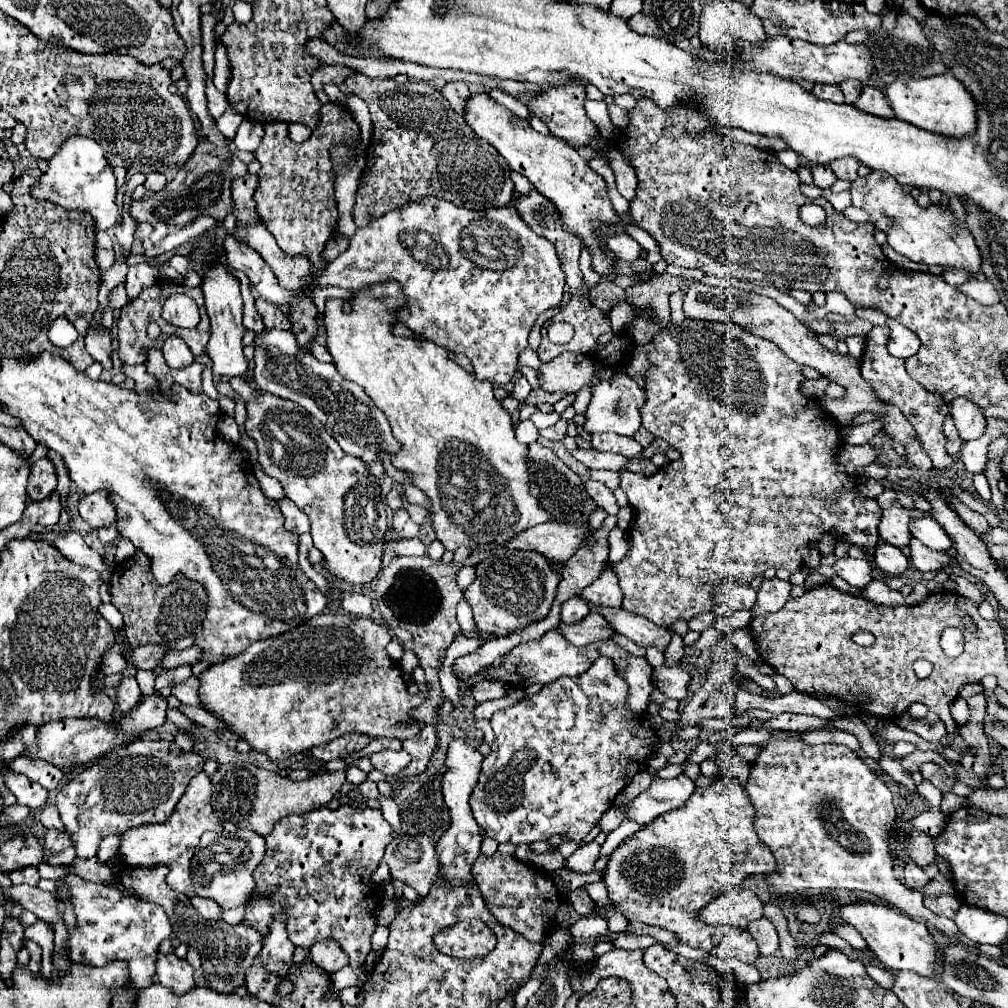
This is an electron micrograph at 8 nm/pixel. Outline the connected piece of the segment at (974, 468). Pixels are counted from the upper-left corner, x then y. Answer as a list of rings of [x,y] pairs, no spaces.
[[[984,436],[972,442],[966,442],[962,448],[962,462],[968,472],[972,474],[984,474],[986,466],[986,450],[990,442],[984,442]]]

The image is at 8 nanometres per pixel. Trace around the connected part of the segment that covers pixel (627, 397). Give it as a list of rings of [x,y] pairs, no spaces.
[[[614,374],[610,380],[604,380],[592,388],[592,398],[586,408],[584,430],[594,432],[614,432],[622,436],[634,436],[640,428],[640,406],[644,404],[644,390],[628,374]]]

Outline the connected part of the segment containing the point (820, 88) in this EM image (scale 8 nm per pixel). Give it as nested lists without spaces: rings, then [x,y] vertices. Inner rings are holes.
[[[814,84],[812,94],[818,96],[818,98],[822,98],[822,100],[836,102],[836,104],[844,102],[844,96],[842,96],[842,90],[840,90],[838,84]]]

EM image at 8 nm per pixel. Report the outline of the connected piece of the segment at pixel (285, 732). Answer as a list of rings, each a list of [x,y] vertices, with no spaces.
[[[318,614],[280,638],[254,642],[236,658],[210,666],[200,674],[198,698],[212,716],[222,720],[224,730],[246,740],[252,750],[266,754],[270,760],[286,760],[314,746],[336,740],[346,732],[358,732],[370,738],[414,738],[420,732],[418,724],[404,726],[402,720],[408,720],[410,708],[424,702],[426,696],[422,692],[414,696],[408,694],[398,664],[390,662],[386,654],[386,644],[390,640],[392,636],[388,628],[370,618]]]

